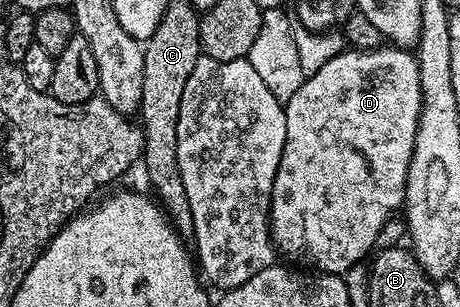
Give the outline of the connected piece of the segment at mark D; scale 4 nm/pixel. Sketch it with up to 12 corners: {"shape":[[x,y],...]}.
{"shape":[[343,50],[284,104],[270,236],[345,274],[406,199],[413,51]]}

